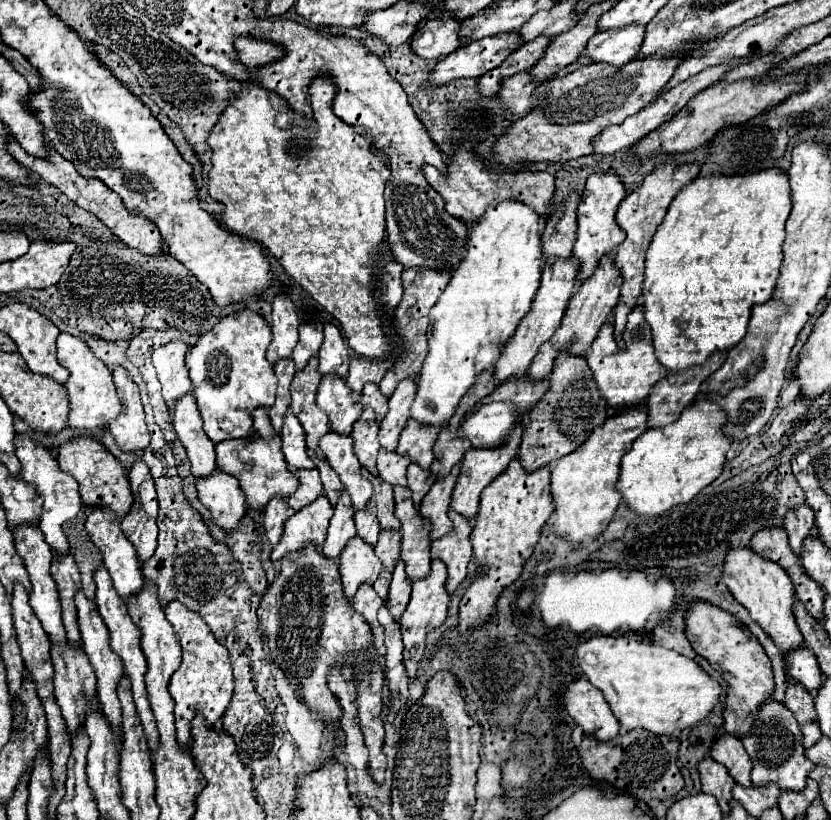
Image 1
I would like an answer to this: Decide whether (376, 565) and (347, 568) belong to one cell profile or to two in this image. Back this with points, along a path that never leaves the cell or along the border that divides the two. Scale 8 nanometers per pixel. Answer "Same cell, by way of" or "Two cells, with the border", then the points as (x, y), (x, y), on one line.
Same cell, by way of (361, 570)

